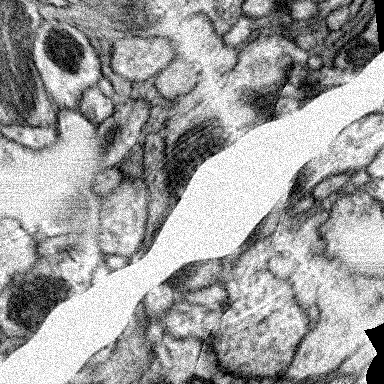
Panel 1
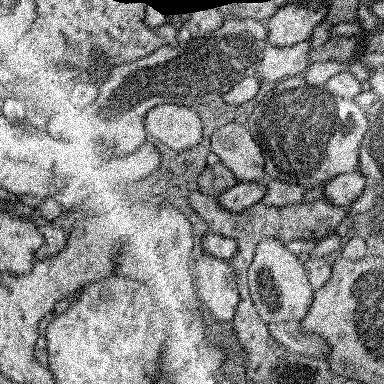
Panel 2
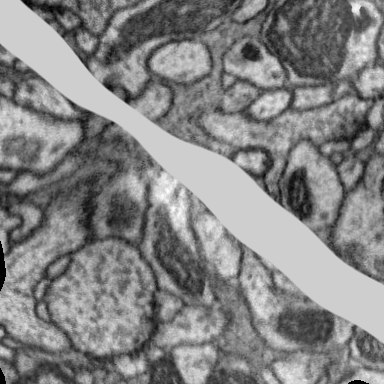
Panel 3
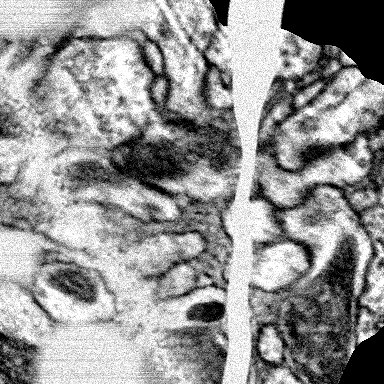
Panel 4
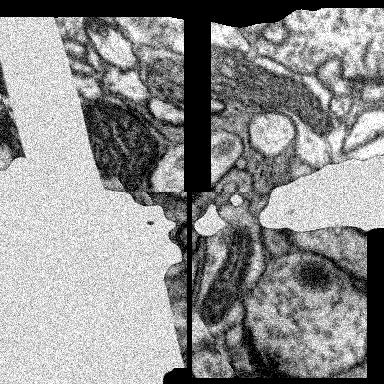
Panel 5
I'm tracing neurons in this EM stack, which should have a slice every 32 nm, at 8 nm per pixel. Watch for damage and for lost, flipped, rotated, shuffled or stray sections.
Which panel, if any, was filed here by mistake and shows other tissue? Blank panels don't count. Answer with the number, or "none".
none

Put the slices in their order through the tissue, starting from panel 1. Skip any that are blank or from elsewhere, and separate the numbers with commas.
1, 4, 3, 2, 5

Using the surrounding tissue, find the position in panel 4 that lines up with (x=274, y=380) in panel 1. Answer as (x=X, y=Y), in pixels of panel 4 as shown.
(x=56, y=48)

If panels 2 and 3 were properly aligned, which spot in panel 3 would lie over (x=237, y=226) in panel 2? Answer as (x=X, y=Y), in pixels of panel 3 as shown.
(x=265, y=138)

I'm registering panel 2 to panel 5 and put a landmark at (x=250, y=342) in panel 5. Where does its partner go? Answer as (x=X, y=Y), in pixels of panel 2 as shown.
(x=160, y=365)

